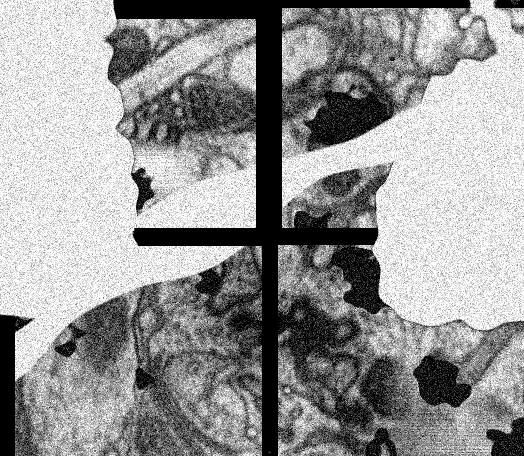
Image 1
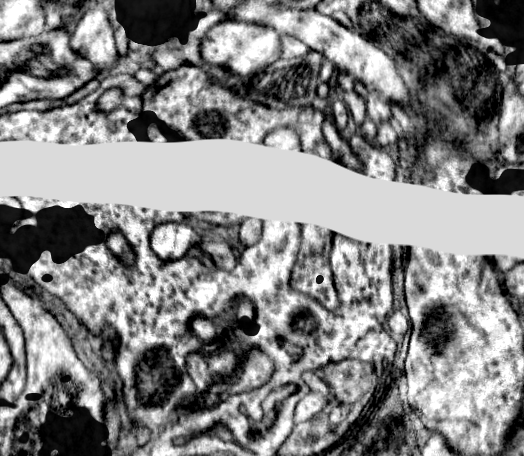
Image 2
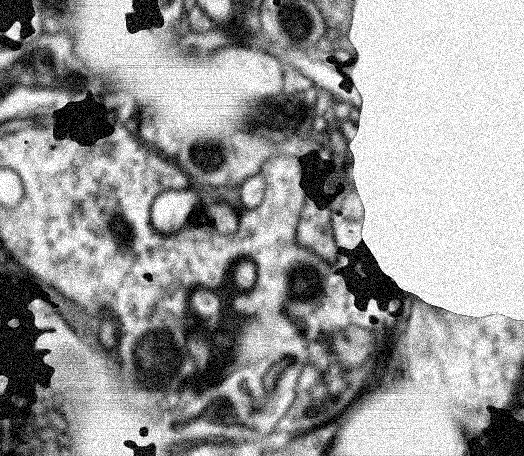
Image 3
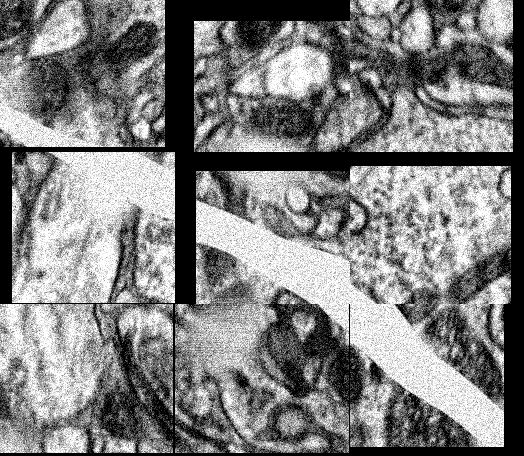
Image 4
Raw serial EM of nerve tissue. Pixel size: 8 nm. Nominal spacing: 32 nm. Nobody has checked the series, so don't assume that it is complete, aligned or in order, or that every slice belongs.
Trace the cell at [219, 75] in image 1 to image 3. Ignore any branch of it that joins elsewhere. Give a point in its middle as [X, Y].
[295, 82]

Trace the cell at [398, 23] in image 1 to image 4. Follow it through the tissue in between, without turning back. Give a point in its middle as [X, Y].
[376, 28]

